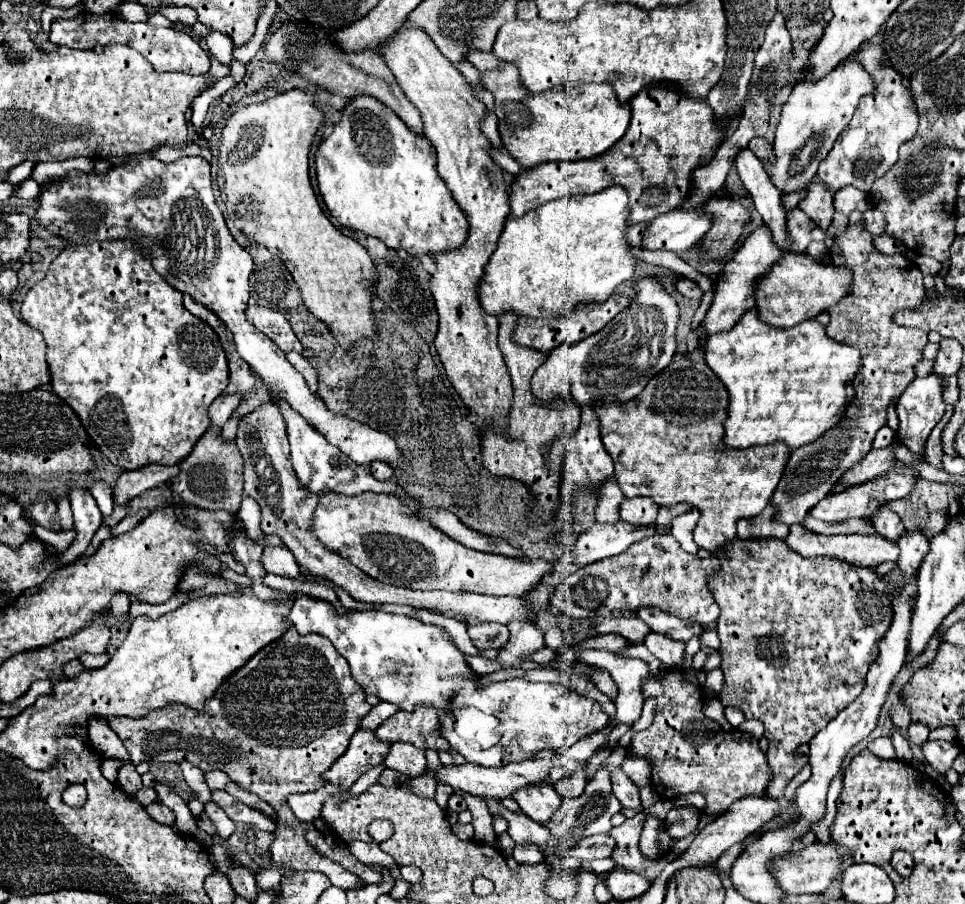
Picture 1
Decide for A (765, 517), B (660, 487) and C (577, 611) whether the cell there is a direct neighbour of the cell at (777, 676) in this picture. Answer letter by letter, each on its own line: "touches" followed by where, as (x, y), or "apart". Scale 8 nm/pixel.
A: touches (760, 537)
B: touches (726, 546)
C: touches (711, 591)

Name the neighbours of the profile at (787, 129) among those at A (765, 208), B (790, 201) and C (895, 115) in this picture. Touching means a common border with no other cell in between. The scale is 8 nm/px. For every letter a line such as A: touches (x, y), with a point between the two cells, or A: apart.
A: touches (771, 180)
B: touches (794, 190)
C: touches (854, 110)

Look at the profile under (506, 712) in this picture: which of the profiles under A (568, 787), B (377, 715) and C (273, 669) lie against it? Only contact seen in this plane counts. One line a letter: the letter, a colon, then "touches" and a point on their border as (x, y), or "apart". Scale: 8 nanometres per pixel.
A: apart
B: touches (391, 702)
C: touches (337, 652)

